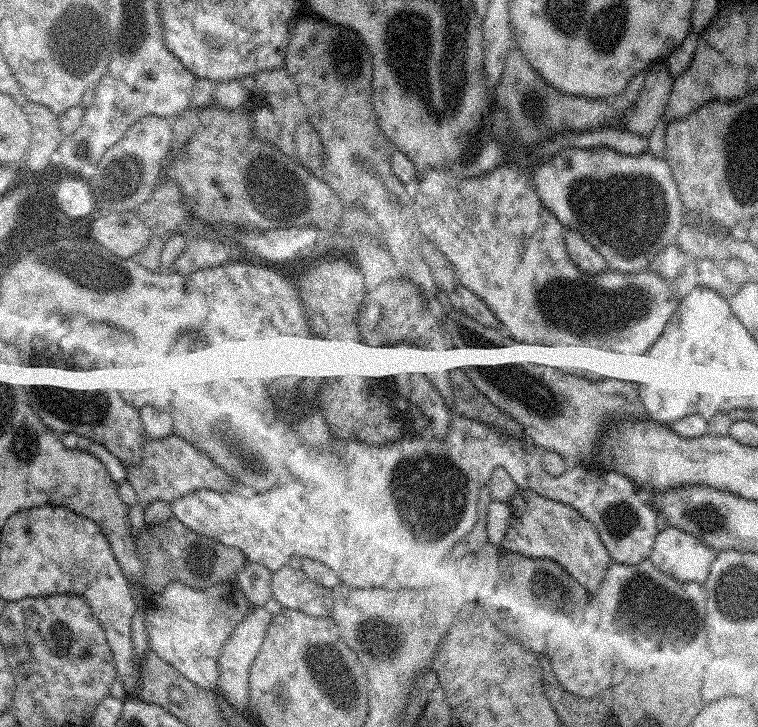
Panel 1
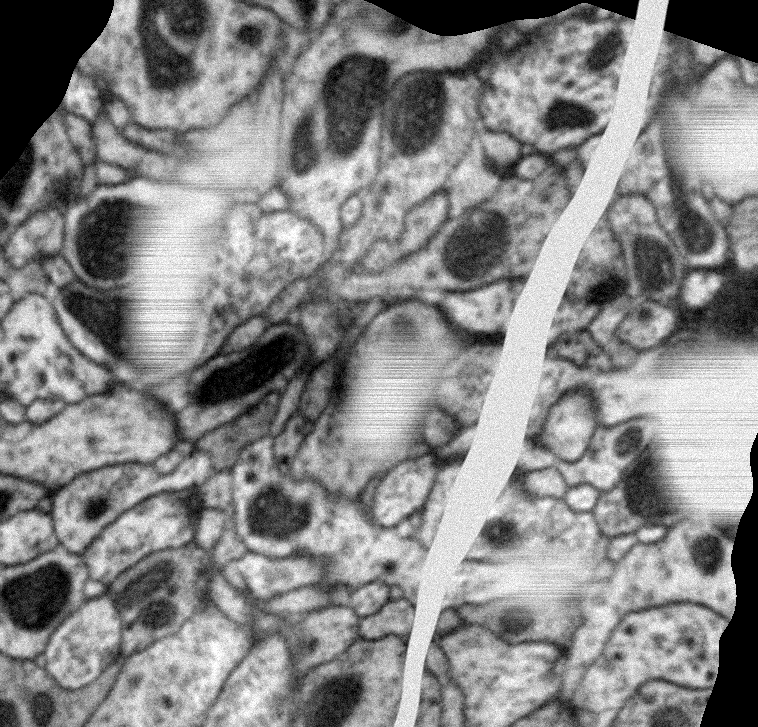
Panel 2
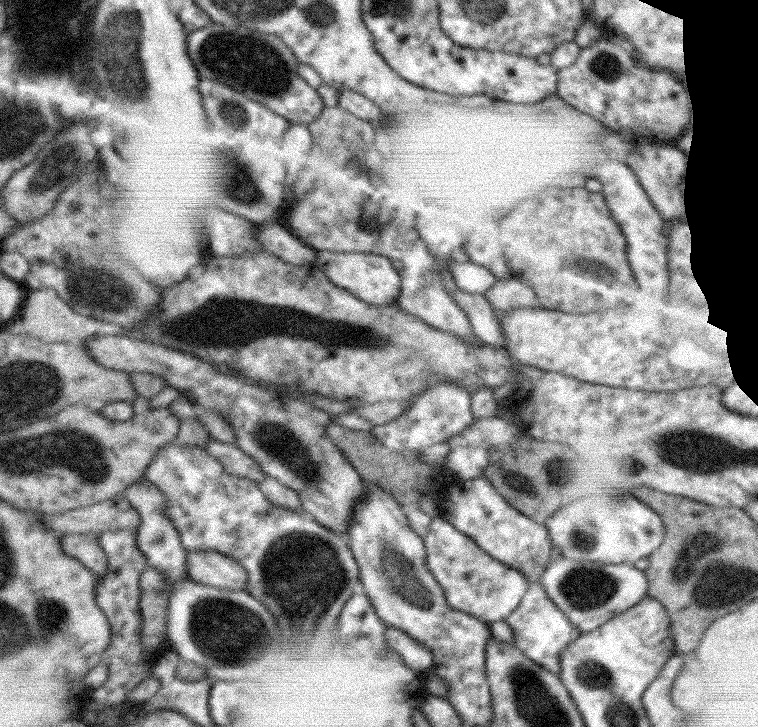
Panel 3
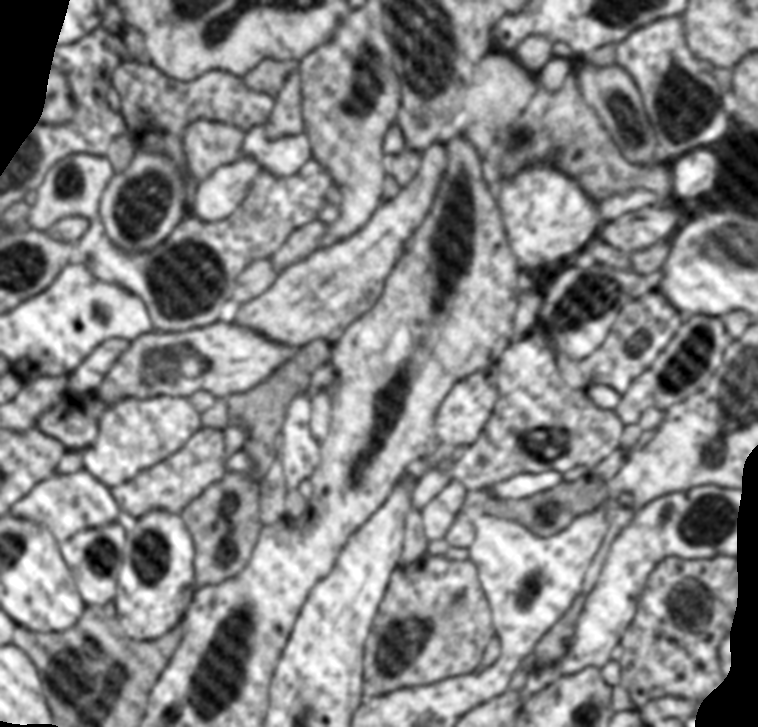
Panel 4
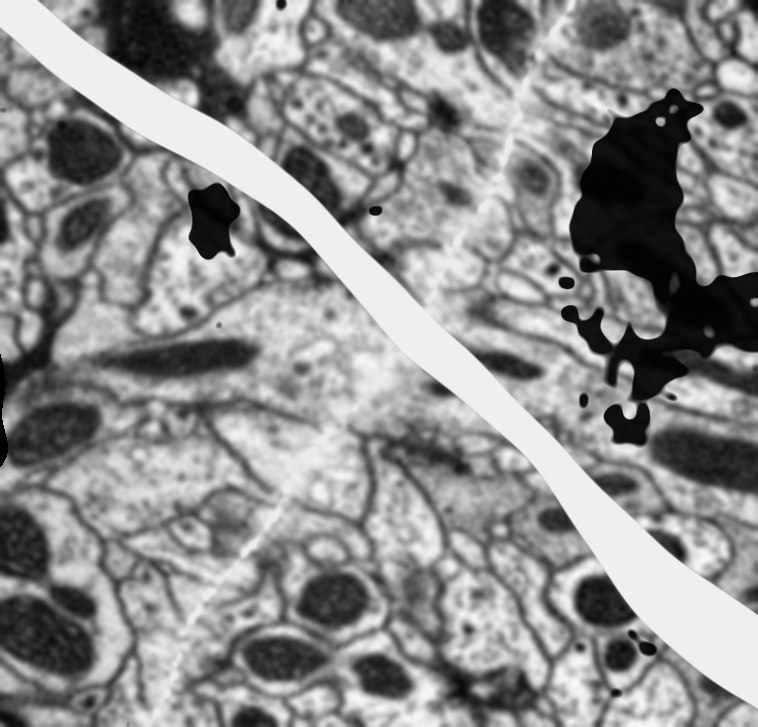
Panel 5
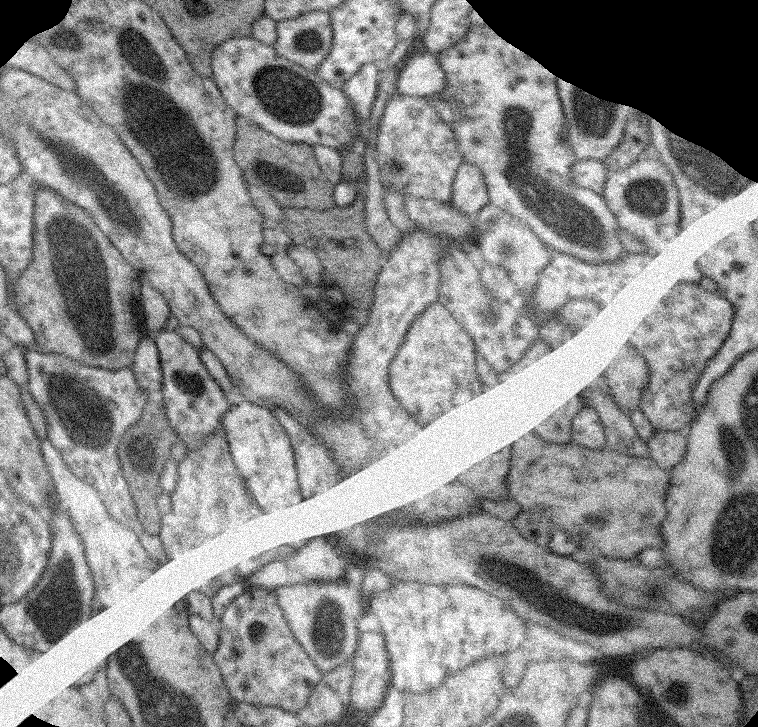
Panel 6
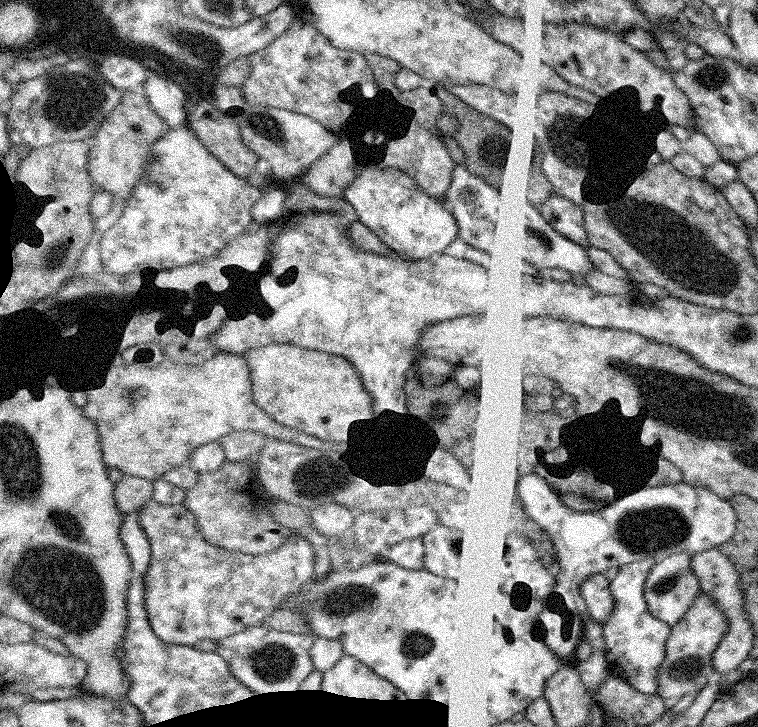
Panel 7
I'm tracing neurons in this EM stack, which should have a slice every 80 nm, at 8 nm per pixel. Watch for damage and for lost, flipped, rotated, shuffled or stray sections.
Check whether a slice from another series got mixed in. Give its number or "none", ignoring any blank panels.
none

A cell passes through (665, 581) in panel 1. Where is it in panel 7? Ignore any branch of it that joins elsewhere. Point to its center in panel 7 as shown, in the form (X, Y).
(670, 588)

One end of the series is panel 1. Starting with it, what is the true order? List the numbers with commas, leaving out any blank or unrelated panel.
1, 2, 3, 4, 5, 6, 7

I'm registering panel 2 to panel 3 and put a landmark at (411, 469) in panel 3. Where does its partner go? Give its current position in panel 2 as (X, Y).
(217, 473)

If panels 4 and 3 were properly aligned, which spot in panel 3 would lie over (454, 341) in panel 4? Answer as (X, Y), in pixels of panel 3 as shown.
(297, 297)

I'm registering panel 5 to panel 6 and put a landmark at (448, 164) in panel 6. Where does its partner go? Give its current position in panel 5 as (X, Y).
(435, 626)

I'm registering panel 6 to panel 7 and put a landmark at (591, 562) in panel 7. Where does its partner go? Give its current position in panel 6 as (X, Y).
(355, 104)

